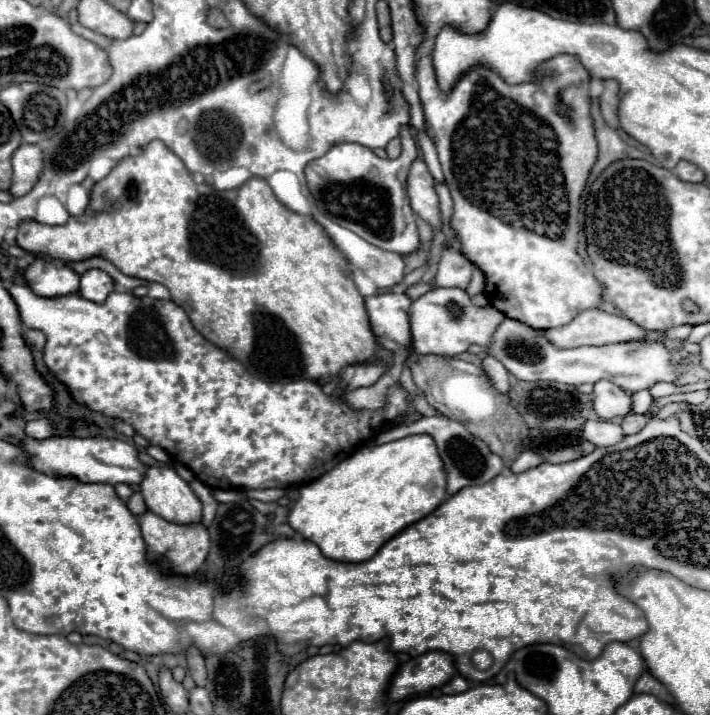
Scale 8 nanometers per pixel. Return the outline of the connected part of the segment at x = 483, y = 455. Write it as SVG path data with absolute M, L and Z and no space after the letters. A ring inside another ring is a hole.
M431 416L431 418L421 418L421 420L413 422L413 424L401 424L397 428L385 430L373 442L383 444L383 442L391 442L391 440L405 438L405 436L411 436L411 434L423 434L423 432L433 436L435 442L437 442L439 454L441 454L441 458L445 462L445 470L447 470L447 492L449 492L449 496L453 496L455 492L459 492L465 486L485 484L493 476L501 474L505 470L503 460L497 454L493 454L483 440L475 438L473 434L469 434L465 424L461 424L461 422L453 420L453 418L447 418L447 416Z

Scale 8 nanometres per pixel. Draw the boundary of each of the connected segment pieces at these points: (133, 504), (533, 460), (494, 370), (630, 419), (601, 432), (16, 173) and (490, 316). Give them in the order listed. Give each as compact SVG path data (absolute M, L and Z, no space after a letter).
M133 492L133 496L127 500L127 506L129 506L129 510L131 510L135 516L141 516L141 512L147 510L141 492Z
M525 450L525 452L521 452L521 454L515 458L515 462L511 464L511 472L525 472L525 470L529 470L529 468L539 466L541 462L545 462L545 460L543 460L537 452Z
M485 356L483 360L483 370L487 372L491 384L501 392L501 394L509 394L509 372L505 370L505 366L499 360L493 360L493 356Z
M629 414L621 426L625 428L627 434L637 434L645 424L647 424L647 416L643 416L643 414Z
M589 420L581 432L585 440L593 442L595 446L613 446L625 438L623 428L609 420L595 420L595 422Z
M21 144L11 156L11 196L25 196L41 174L41 148L35 144Z
M433 288L417 298L409 308L411 350L417 354L437 352L441 356L457 356L471 344L479 344L485 348L489 346L489 340L503 318L505 314L491 304L485 308L471 304L469 294L461 288Z

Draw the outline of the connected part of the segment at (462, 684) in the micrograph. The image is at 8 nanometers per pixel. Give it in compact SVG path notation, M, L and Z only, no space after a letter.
M457 674L455 678L451 678L443 688L441 688L441 692L443 694L459 694L459 692L465 692L469 688L469 682L461 676L461 674Z

